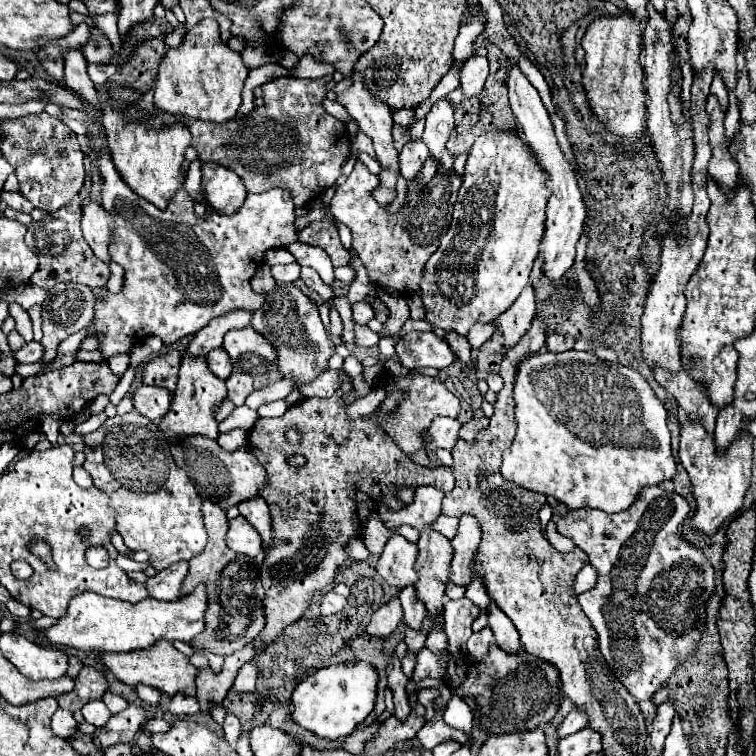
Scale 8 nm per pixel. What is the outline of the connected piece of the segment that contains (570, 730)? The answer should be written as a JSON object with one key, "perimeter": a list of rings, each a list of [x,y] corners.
{"perimeter":[[[572,706],[570,714],[564,718],[564,722],[562,722],[560,728],[558,728],[558,736],[564,738],[564,736],[568,736],[568,734],[574,734],[574,732],[586,728],[586,724],[588,724],[586,710],[578,710],[578,706]]]}

